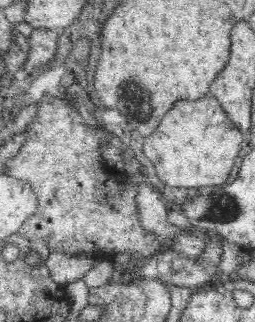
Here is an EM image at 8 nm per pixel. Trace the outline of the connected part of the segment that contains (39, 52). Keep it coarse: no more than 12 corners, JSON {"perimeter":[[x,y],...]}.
{"perimeter":[[35,28],[26,69],[49,65],[60,32]]}

